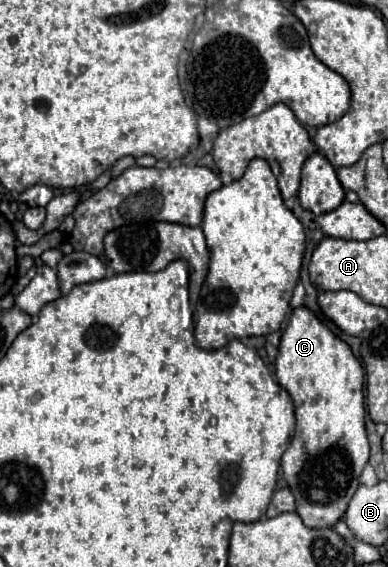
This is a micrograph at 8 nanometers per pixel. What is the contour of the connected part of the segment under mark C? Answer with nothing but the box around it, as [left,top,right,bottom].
[276,307,368,527]

